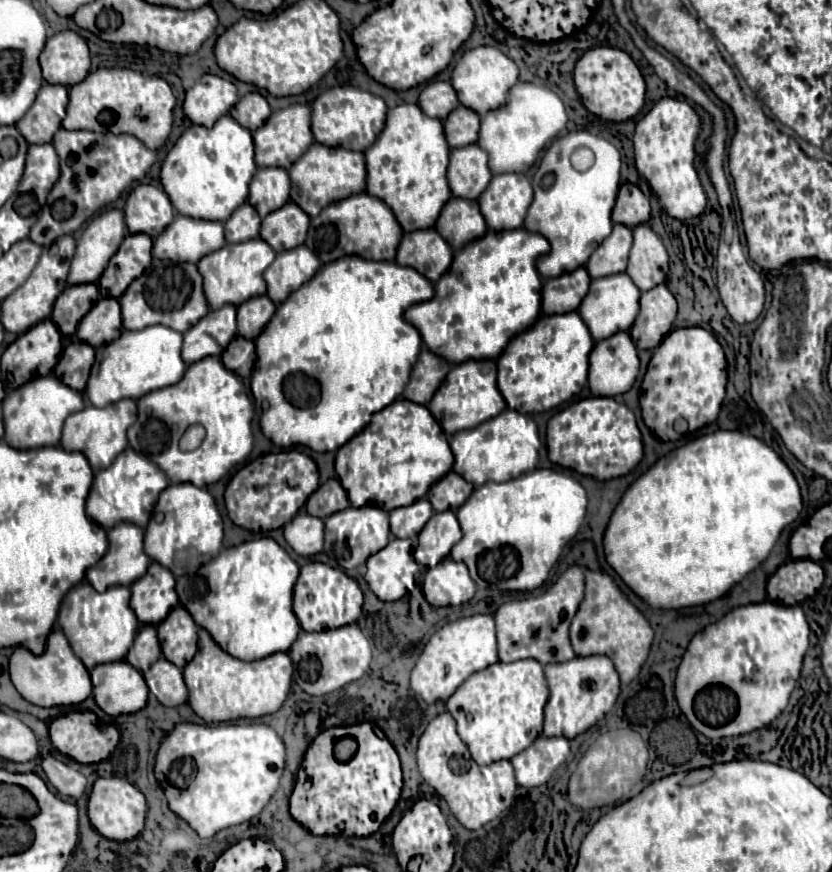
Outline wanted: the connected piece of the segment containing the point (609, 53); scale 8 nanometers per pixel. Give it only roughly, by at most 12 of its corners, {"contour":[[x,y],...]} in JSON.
{"contour":[[589,49],[575,65],[583,105],[631,119],[645,79],[625,51]]}

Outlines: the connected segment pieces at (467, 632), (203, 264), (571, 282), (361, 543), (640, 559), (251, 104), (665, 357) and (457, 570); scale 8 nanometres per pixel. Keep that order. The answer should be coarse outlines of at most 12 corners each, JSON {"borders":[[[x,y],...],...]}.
{"borders":[[[473,615],[431,635],[411,689],[447,701],[497,663],[495,621]],[[263,239],[205,255],[211,309],[265,295],[275,251]],[[579,267],[543,285],[543,313],[569,313],[589,291]],[[347,507],[325,519],[331,553],[355,569],[389,543],[389,513]],[[741,431],[629,485],[605,557],[651,607],[725,595],[799,517]],[[247,93],[231,109],[231,117],[255,131],[269,117],[269,103]],[[701,327],[673,329],[641,383],[643,421],[677,441],[717,419],[725,353]],[[445,557],[425,571],[423,595],[433,607],[475,595],[465,563]]]}

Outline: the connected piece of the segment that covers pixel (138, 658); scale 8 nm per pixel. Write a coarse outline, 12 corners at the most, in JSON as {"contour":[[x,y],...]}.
{"contour":[[141,627],[125,659],[147,671],[159,657],[155,627]]}

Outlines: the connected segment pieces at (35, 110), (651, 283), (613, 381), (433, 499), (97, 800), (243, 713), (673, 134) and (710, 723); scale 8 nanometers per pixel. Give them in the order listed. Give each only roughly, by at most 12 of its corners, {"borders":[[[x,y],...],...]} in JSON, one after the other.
{"borders":[[[43,83],[17,123],[27,143],[51,143],[67,89]],[[649,225],[633,229],[627,275],[641,291],[665,281],[669,257]],[[627,331],[595,343],[589,389],[595,397],[627,393],[639,375]],[[449,471],[427,499],[435,511],[455,511],[473,485]],[[97,779],[87,815],[105,839],[143,831],[147,801],[127,779]],[[205,629],[183,667],[207,723],[275,713],[289,695],[287,653],[241,661]],[[661,99],[635,127],[635,165],[675,219],[705,211],[701,117]],[[799,605],[729,611],[675,699],[709,739],[769,725],[809,647]]]}

